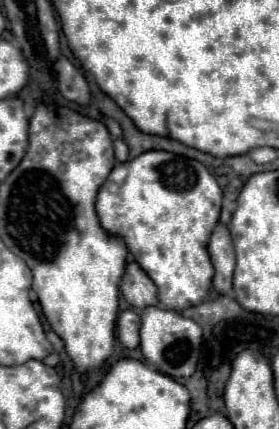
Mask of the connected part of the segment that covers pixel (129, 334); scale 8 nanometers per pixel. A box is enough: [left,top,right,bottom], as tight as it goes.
[117,310,139,348]

